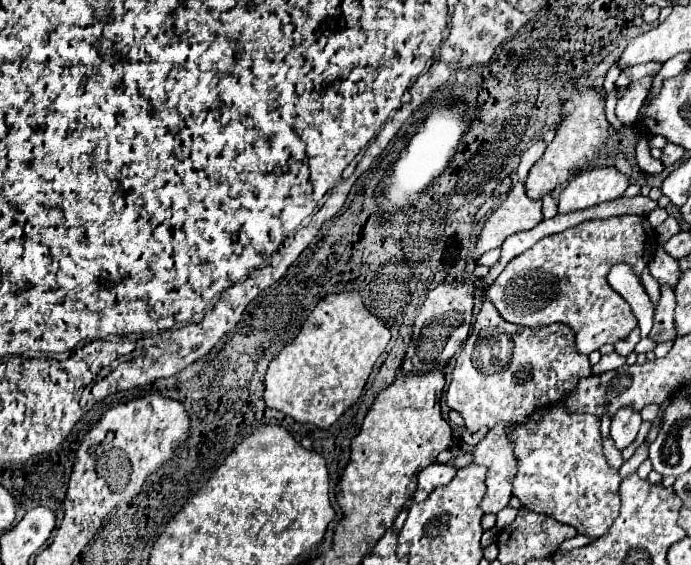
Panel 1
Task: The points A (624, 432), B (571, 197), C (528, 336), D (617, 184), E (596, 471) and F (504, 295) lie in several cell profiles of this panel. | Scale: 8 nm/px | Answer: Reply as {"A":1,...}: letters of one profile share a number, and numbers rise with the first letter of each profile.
{"A":1,"B":2,"C":3,"D":2,"E":4,"F":5}

